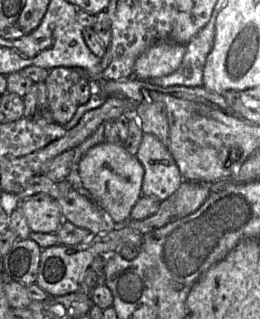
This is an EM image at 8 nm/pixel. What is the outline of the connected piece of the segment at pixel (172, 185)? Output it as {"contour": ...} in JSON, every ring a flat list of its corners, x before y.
{"contour":[[144,133,135,156,144,168,141,188,142,196,156,198,160,202,170,198,180,187,184,179,169,149,154,135]]}

